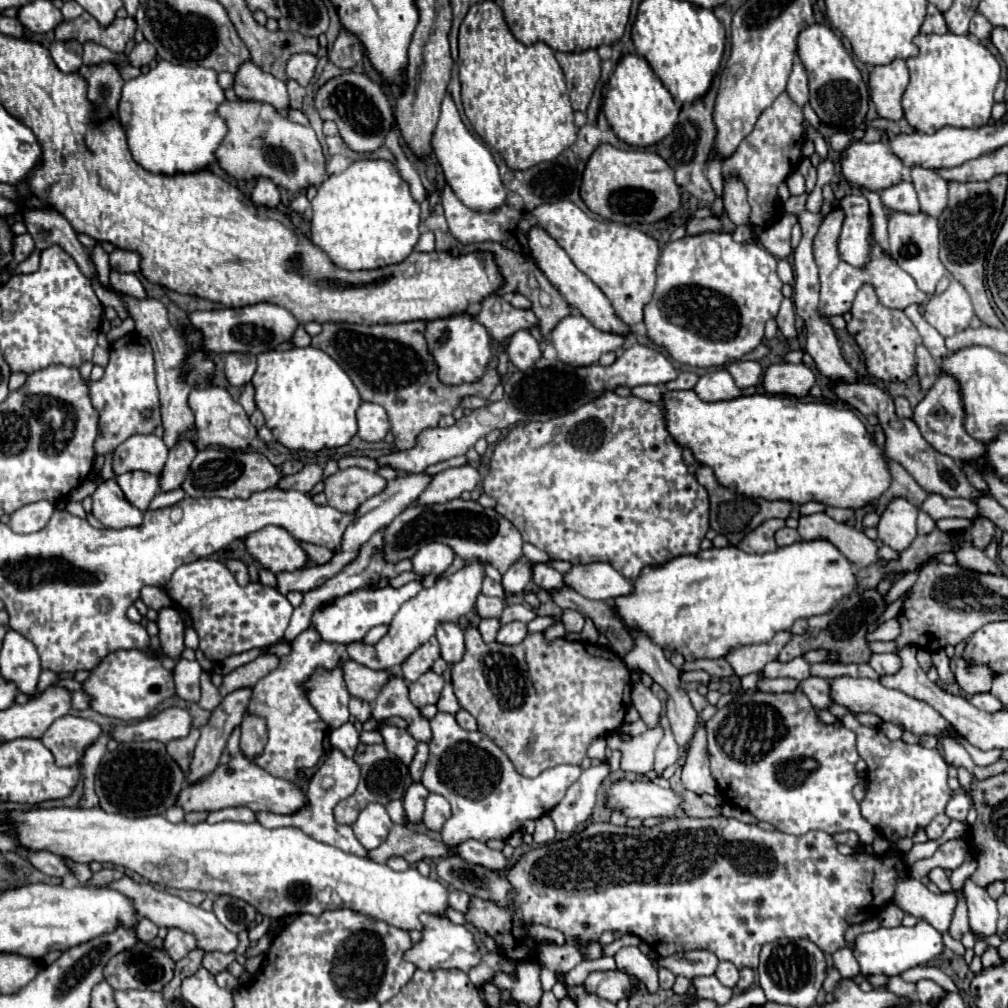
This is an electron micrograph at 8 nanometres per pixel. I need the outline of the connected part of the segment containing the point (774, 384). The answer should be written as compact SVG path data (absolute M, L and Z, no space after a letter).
M774 364L764 372L764 390L770 394L786 394L794 398L808 396L816 376L804 364Z

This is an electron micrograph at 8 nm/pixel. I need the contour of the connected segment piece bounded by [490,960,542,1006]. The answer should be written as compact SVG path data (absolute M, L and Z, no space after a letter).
M536 960L524 962L524 970L518 970L518 980L514 982L506 974L494 974L490 980L498 990L512 992L512 998L518 1002L524 1002L528 1006L536 1006L542 996L542 984L540 984L540 964Z

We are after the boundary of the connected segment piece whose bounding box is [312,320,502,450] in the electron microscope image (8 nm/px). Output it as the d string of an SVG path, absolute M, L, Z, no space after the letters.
M424 320L404 322L404 324L382 324L382 326L334 324L334 322L326 322L326 324L322 324L322 332L320 332L318 336L314 336L314 338L312 338L312 346L314 346L314 348L320 348L320 350L324 350L330 358L334 358L334 360L342 366L342 370L352 378L352 382L354 382L354 384L356 384L356 388L360 390L362 400L366 400L366 402L374 402L374 404L380 404L380 406L384 406L384 408L386 408L386 412L388 412L388 416L390 416L390 430L392 430L392 434L394 434L394 438L396 438L396 440L394 440L394 444L396 444L396 448L398 448L398 450L414 448L414 446L416 446L416 440L418 440L418 436L420 436L420 432L424 432L424 430L428 430L428 428L436 428L436 426L438 426L438 422L440 422L440 418L442 418L442 416L446 416L446 414L452 414L452 412L454 412L454 408L458 408L458 404L460 404L460 400L462 400L464 396L488 398L488 396L492 394L492 390L496 388L496 384L500 384L500 380L502 380L502 376L498 374L498 358L496 358L496 354L494 354L494 358L490 360L490 364L488 364L488 368L486 368L484 376L482 376L478 382L472 382L472 384L468 384L468 382L464 382L464 384L444 384L444 382L440 382L440 378L438 378L438 368L436 368L436 360L432 360L432 352L428 352L428 342L424 340L424 328L426 328L426 322L424 322Z

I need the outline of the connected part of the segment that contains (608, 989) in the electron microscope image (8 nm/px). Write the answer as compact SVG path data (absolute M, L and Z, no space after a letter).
M610 970L610 972L592 972L586 980L584 986L588 992L598 994L604 1000L618 1002L622 998L632 998L634 996L634 986L628 974L620 970Z

